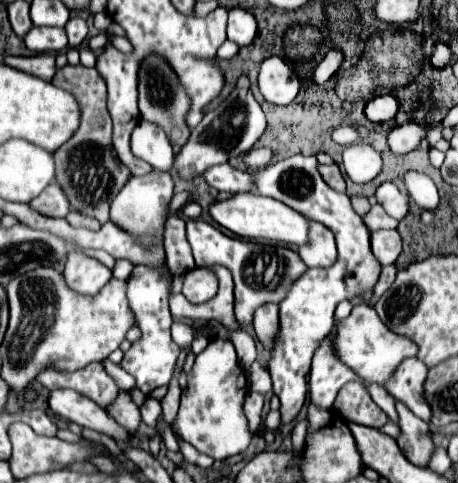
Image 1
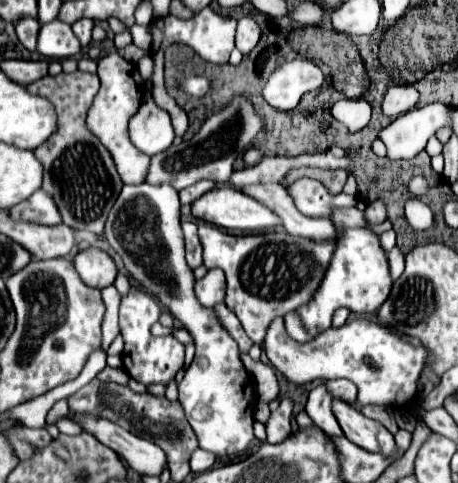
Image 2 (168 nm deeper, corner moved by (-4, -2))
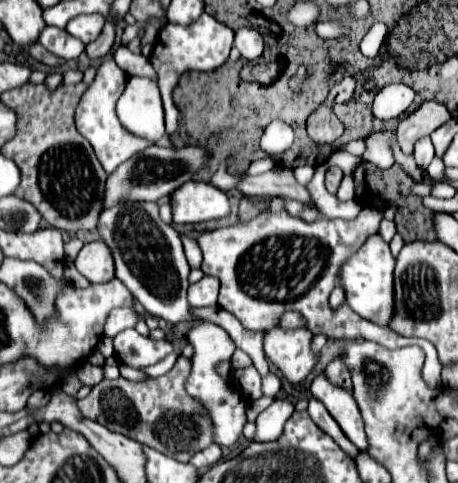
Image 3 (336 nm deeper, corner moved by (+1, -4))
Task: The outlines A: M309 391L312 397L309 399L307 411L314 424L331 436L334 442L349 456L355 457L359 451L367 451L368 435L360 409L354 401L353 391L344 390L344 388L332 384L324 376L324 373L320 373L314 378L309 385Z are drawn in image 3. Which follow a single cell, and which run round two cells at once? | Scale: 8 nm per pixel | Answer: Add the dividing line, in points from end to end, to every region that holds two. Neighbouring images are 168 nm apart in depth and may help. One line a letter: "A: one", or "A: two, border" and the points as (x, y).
A: two, border (312, 397), (325, 407), (325, 410), (358, 451)

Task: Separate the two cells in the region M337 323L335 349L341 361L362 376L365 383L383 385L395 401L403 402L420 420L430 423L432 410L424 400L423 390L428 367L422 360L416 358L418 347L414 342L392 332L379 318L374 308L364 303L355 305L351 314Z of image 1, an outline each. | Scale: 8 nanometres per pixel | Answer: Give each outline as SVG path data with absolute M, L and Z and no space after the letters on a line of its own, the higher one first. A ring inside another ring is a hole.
M368 304L355 305L351 314L337 323L335 349L339 358L347 367L362 376L365 383L383 385L403 360L418 354L418 347L414 342L392 332Z
M416 356L409 357L392 371L390 378L383 383L383 388L398 402L403 402L420 420L430 423L431 407L424 400L423 384L428 374L428 367Z

